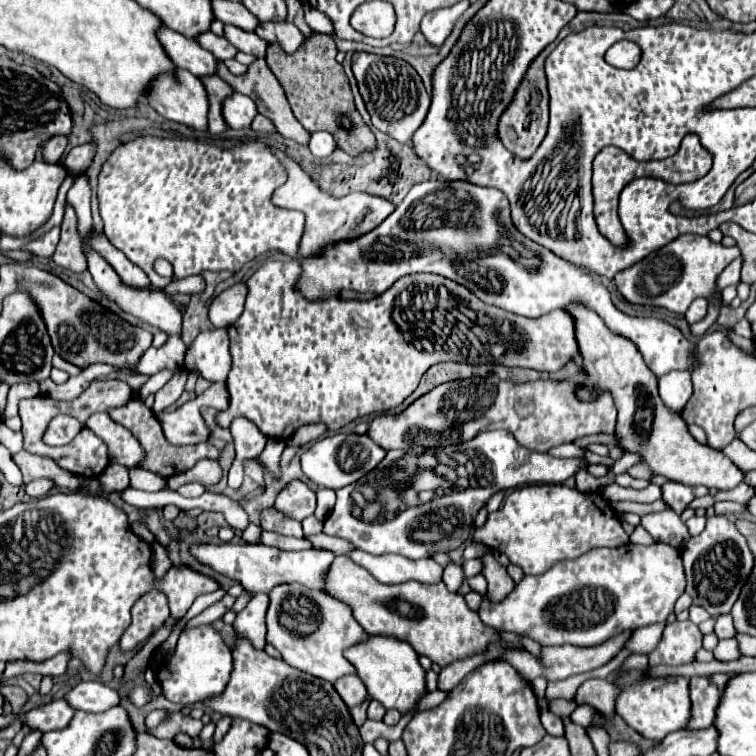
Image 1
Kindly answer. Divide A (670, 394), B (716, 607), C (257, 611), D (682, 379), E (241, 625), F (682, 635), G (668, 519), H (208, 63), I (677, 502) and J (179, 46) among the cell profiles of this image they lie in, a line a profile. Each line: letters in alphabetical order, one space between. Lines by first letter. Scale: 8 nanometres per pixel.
A D
B
C E
F
G
H J
I

